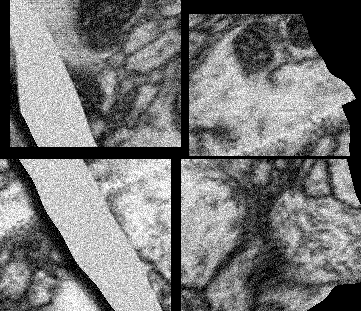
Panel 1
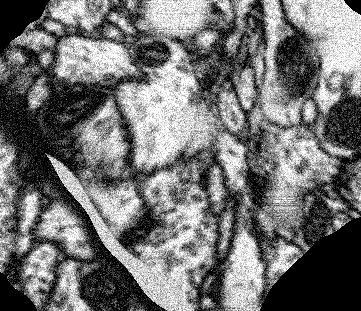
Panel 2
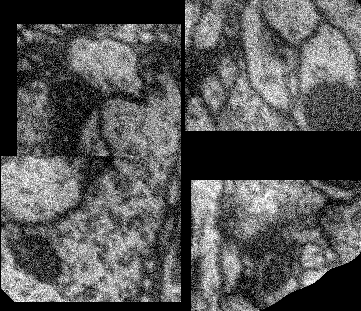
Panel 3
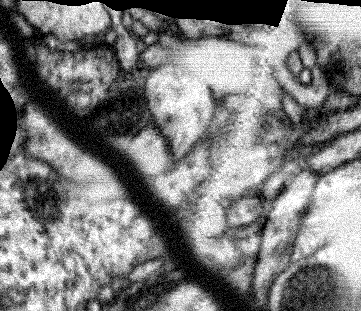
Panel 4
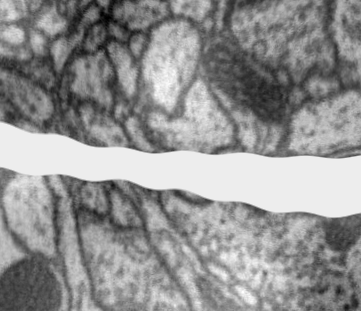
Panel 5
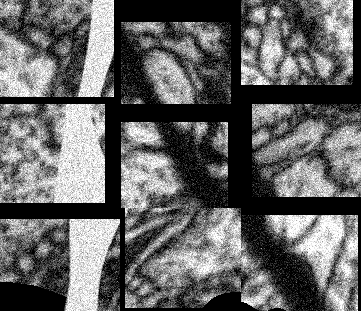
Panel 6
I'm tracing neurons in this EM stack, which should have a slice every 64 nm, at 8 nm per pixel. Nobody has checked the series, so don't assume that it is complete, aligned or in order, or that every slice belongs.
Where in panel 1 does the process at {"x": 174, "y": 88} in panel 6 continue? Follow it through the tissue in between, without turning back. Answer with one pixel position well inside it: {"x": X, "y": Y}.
{"x": 312, "y": 85}

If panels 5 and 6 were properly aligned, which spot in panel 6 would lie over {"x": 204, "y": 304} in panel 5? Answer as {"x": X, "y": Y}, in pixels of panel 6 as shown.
{"x": 179, "y": 233}

